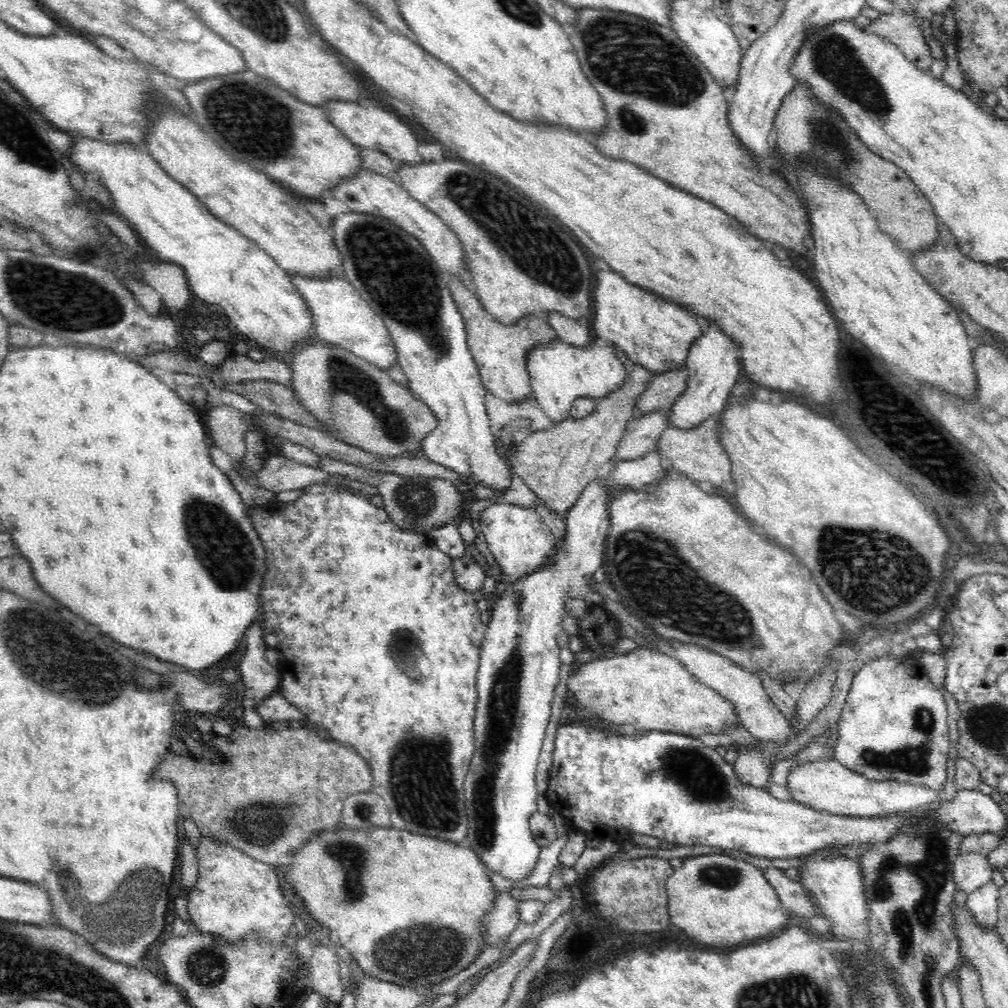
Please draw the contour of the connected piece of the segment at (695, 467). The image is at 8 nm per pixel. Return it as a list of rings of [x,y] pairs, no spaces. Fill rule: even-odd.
[[[719,415],[706,417],[694,429],[680,429],[669,426],[658,437],[657,451],[662,454],[670,467],[687,475],[693,481],[711,482],[716,489],[722,488],[725,482],[732,482],[732,463],[724,447],[719,444],[717,428]]]

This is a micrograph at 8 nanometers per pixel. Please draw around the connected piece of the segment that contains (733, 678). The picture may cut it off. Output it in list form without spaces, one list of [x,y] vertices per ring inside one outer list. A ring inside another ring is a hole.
[[[694,643],[680,644],[678,648],[674,648],[672,656],[679,660],[690,674],[696,676],[700,683],[718,692],[720,696],[731,702],[739,722],[749,730],[754,738],[759,741],[783,743],[790,736],[791,726],[785,714],[764,691],[759,676],[754,676],[754,673],[744,670],[742,666],[734,664],[732,660],[726,660],[726,657]]]

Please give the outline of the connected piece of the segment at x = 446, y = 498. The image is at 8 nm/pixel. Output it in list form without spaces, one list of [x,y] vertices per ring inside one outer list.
[[[321,457],[319,468],[330,474],[340,474],[348,481],[362,487],[375,490],[382,497],[384,508],[390,519],[404,531],[414,531],[416,534],[429,534],[430,531],[444,526],[448,521],[458,520],[462,512],[462,504],[467,500],[458,487],[449,480],[441,478],[404,477],[399,474],[386,474],[371,471],[338,459]]]

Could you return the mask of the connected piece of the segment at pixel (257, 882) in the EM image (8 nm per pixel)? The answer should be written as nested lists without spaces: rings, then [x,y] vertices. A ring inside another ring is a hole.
[[[201,836],[197,846],[198,878],[187,896],[190,920],[204,934],[218,934],[228,943],[258,935],[264,943],[290,943],[287,937],[294,926],[292,908],[280,888],[280,876],[274,865],[246,855],[246,853]]]

